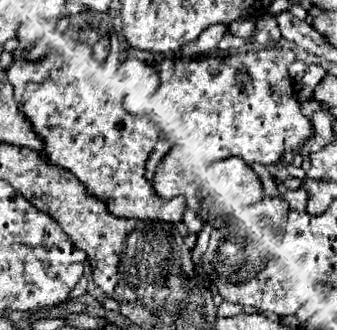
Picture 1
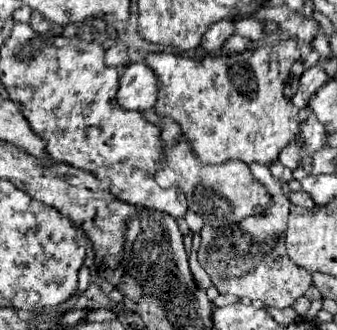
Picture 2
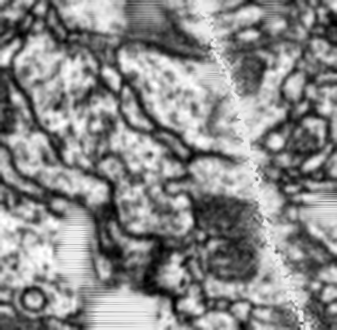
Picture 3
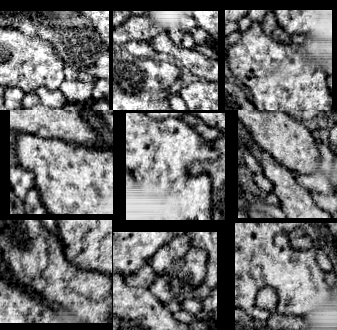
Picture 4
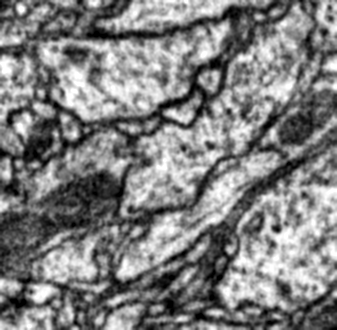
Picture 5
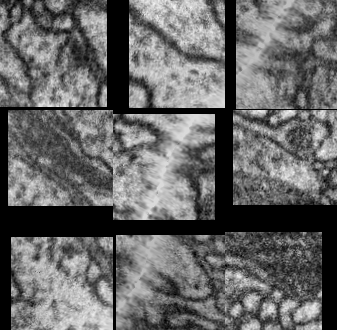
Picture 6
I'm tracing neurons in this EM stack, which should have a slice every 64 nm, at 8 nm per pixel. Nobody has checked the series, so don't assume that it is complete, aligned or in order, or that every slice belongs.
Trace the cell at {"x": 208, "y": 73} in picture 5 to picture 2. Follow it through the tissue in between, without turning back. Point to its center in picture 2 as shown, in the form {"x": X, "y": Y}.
{"x": 117, "y": 56}

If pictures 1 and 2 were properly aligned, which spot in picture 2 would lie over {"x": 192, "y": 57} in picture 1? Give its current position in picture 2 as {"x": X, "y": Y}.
{"x": 193, "y": 60}

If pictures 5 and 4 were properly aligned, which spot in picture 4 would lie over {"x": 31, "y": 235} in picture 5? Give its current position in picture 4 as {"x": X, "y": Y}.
{"x": 62, "y": 35}

